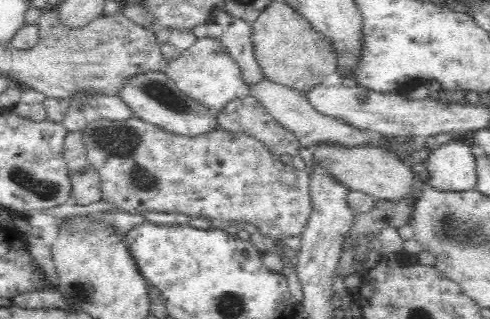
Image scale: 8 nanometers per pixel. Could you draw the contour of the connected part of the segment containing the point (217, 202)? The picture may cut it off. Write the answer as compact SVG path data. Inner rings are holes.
M137 117L109 121L97 119L81 130L91 168L97 169L101 182L101 201L113 205L114 211L136 213L185 214L203 218L223 218L228 224L246 222L273 240L300 236L309 224L312 212L310 177L305 168L283 164L252 136L214 129L199 136L179 136Z

